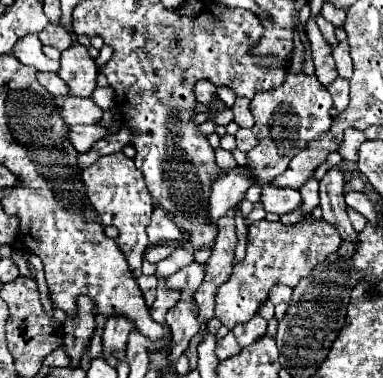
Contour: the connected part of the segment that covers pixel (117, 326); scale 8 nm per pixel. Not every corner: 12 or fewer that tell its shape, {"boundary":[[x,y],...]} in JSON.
{"boundary":[[108,317],[100,357],[126,357],[132,325],[124,317]]}

